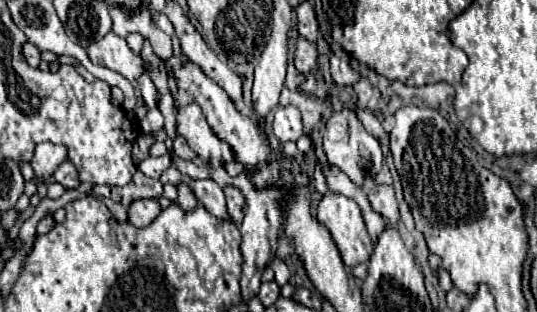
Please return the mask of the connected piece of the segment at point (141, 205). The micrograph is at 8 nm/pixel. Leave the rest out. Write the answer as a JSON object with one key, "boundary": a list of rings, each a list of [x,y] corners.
{"boundary":[[[139,199],[129,207],[129,221],[135,227],[147,227],[161,213],[157,199]]]}

